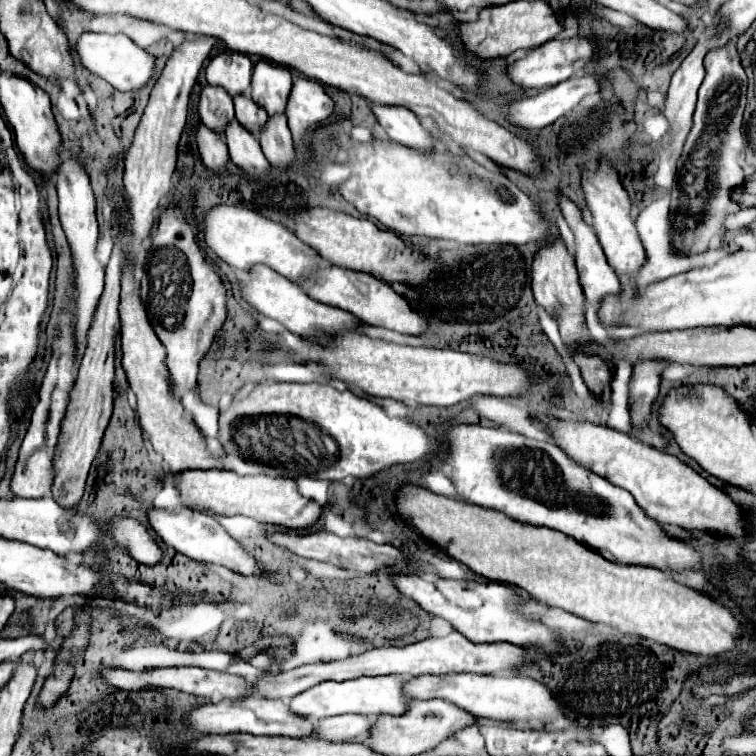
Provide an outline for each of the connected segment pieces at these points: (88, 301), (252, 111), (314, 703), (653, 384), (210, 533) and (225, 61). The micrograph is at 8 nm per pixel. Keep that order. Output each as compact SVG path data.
M62 149L60 153L62 165L56 173L56 187L58 187L58 199L60 199L60 223L68 237L68 245L72 251L72 265L74 265L74 277L78 285L76 295L76 347L78 347L78 359L82 359L82 349L86 349L86 329L90 329L90 321L94 317L94 309L98 305L98 299L104 289L104 267L96 259L96 241L98 241L98 223L96 223L96 201L94 193L88 181L88 175L82 167L82 163L76 161L76 157Z
M242 95L242 97L234 97L234 109L236 109L236 119L250 129L250 133L258 135L260 127L266 123L268 113L256 105L250 97Z
M396 675L384 677L358 677L348 681L322 681L306 693L298 693L298 697L290 699L290 711L298 713L300 717L318 721L330 715L344 715L344 713L358 713L358 715L402 715L408 709L410 699L402 691L402 681Z
M644 361L634 365L634 379L630 381L630 417L634 425L646 425L660 389L660 373L664 367L664 361Z
M178 507L178 509L150 509L148 513L148 523L154 529L154 533L168 545L174 547L178 553L190 557L190 559L198 559L198 561L208 561L208 563L216 563L222 567L228 567L236 573L242 575L256 575L256 577L266 577L258 567L256 561L250 553L246 553L214 519L214 515L202 513L202 511L194 511L188 507Z
M228 51L216 55L206 67L206 79L210 85L222 85L232 97L250 93L252 61L244 53Z

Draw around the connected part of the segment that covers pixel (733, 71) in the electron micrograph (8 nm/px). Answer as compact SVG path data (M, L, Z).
M730 41L730 45L724 45L722 49L710 49L710 53L706 53L706 77L698 91L698 105L696 105L694 127L690 131L690 137L702 135L706 125L704 121L708 115L708 105L718 95L718 89L724 81L746 83L746 73L742 69L734 41Z

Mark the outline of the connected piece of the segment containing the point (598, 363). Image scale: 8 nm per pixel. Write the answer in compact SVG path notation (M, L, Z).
M580 349L578 353L574 355L574 363L580 365L580 371L582 371L582 379L584 383L588 385L588 389L596 395L596 397L602 397L602 391L606 385L610 385L612 381L612 367L600 359L600 357L590 357L590 355L584 355Z

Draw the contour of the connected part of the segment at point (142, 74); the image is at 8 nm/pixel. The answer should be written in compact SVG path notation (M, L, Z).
M82 33L76 43L76 53L80 57L80 63L94 75L108 81L112 87L120 91L136 91L144 87L152 75L154 57L146 53L142 47L134 45L132 39L126 35L108 35L108 33Z

